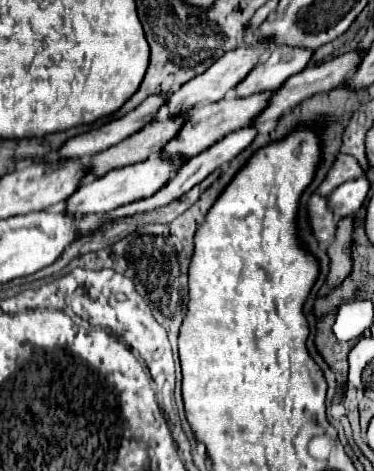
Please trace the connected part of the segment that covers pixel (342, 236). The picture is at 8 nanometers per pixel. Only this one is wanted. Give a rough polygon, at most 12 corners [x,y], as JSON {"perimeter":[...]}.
{"perimeter":[[353,216],[341,218],[327,280],[317,296],[327,296],[351,272]]}

